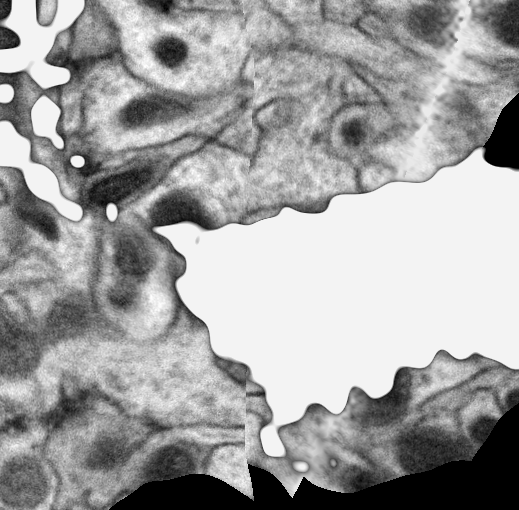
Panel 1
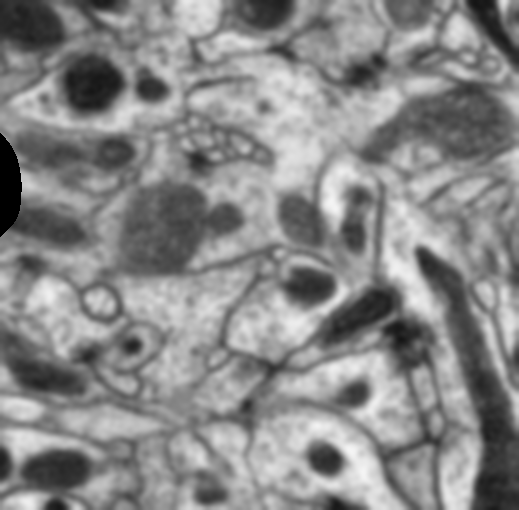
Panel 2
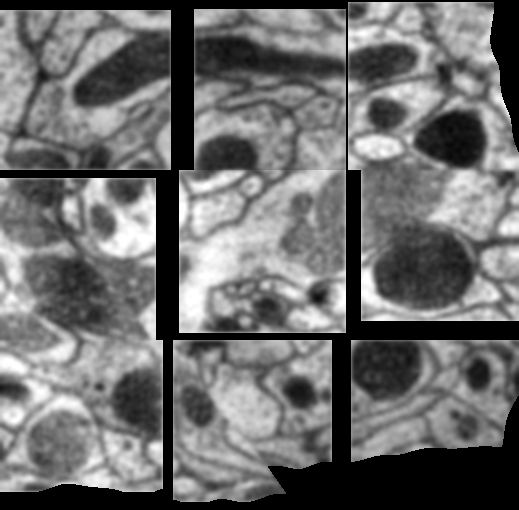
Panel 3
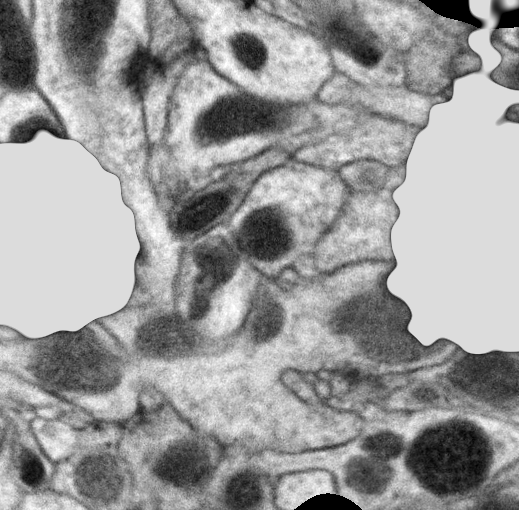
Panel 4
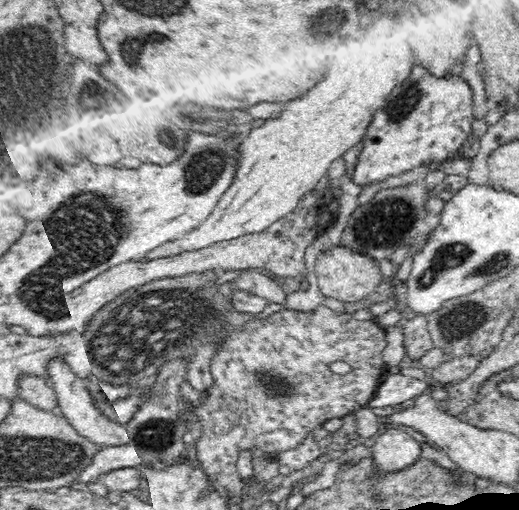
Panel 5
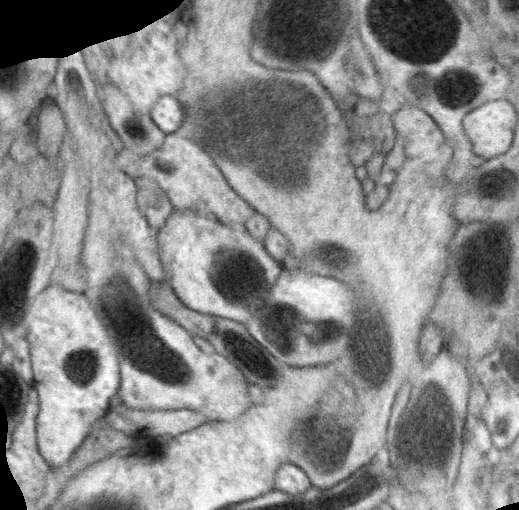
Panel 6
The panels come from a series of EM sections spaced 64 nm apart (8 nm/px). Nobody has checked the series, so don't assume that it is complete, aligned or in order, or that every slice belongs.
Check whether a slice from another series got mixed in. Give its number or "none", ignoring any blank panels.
5

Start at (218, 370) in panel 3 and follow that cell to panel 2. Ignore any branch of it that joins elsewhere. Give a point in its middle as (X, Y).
(197, 11)

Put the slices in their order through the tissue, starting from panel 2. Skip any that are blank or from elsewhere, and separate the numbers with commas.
2, 1, 4, 6, 3

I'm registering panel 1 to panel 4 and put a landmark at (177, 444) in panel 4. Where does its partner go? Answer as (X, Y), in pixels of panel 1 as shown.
(106, 428)

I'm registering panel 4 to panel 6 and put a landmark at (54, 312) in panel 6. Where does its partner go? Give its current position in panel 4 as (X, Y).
(309, 65)

